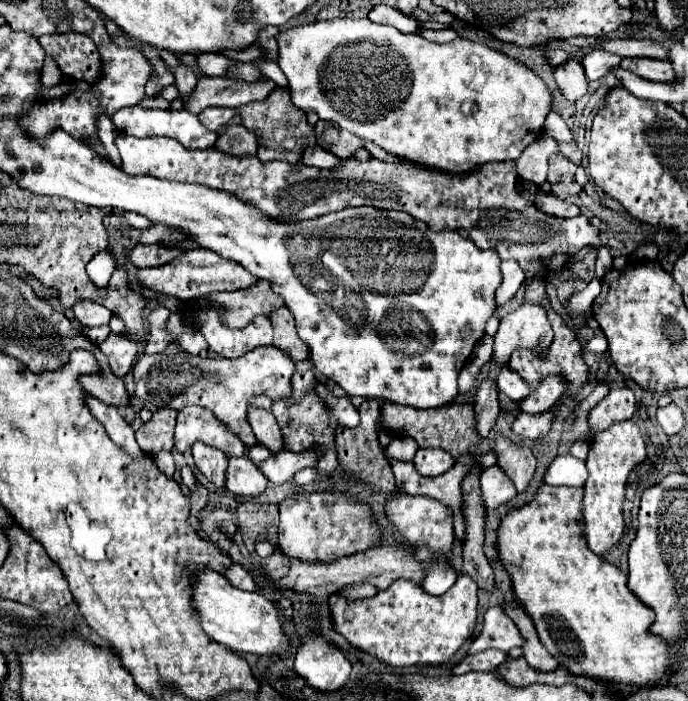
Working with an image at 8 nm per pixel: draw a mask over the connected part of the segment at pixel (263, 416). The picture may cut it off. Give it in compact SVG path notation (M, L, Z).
M249 409L249 425L251 425L251 429L253 429L259 445L267 447L273 453L285 449L283 431L277 425L277 421L275 421L275 417L273 417L271 411Z

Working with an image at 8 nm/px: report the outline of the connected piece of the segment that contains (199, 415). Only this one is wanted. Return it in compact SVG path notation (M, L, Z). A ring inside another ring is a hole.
M185 407L179 411L177 417L173 447L175 451L183 453L195 441L220 449L227 457L241 457L246 449L241 439L231 433L227 425L221 425L209 409Z

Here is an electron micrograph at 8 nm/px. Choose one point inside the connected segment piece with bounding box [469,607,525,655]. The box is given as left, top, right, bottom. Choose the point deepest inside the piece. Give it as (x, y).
(499, 632)

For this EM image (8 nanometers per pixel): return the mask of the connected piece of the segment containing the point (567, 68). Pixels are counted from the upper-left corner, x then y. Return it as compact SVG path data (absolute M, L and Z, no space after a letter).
M569 59L567 63L559 65L555 69L555 81L567 101L579 101L583 95L587 95L587 77L579 61Z

